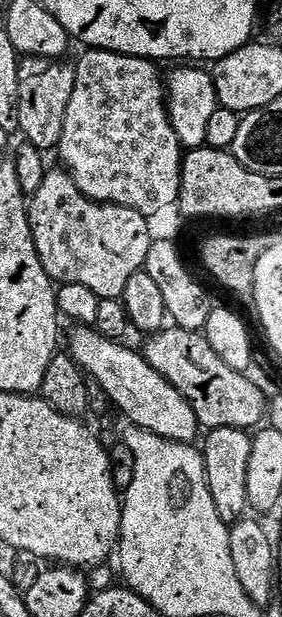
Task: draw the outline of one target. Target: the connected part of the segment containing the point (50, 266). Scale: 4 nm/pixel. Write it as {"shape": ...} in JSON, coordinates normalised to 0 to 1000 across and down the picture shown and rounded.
{"shape":[[[181,274],[163,279],[145,303],[99,324],[96,353],[145,429],[184,455],[209,462],[298,460],[365,486],[433,483],[465,446],[518,431],[543,395],[528,368],[535,361],[521,352],[493,342],[472,342],[468,337],[316,324],[259,295],[248,280],[227,274]]]}

